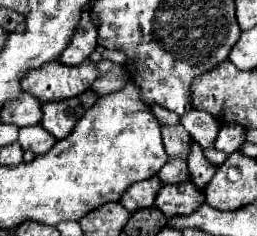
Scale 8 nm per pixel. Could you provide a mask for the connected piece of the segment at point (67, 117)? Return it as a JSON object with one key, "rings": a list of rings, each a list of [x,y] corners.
{"rings":[[[90,89],[78,97],[72,99],[64,99],[64,101],[52,101],[52,103],[44,103],[42,105],[42,127],[46,131],[50,131],[56,139],[64,139],[74,125],[78,123],[78,119],[96,103],[98,95]]]}

